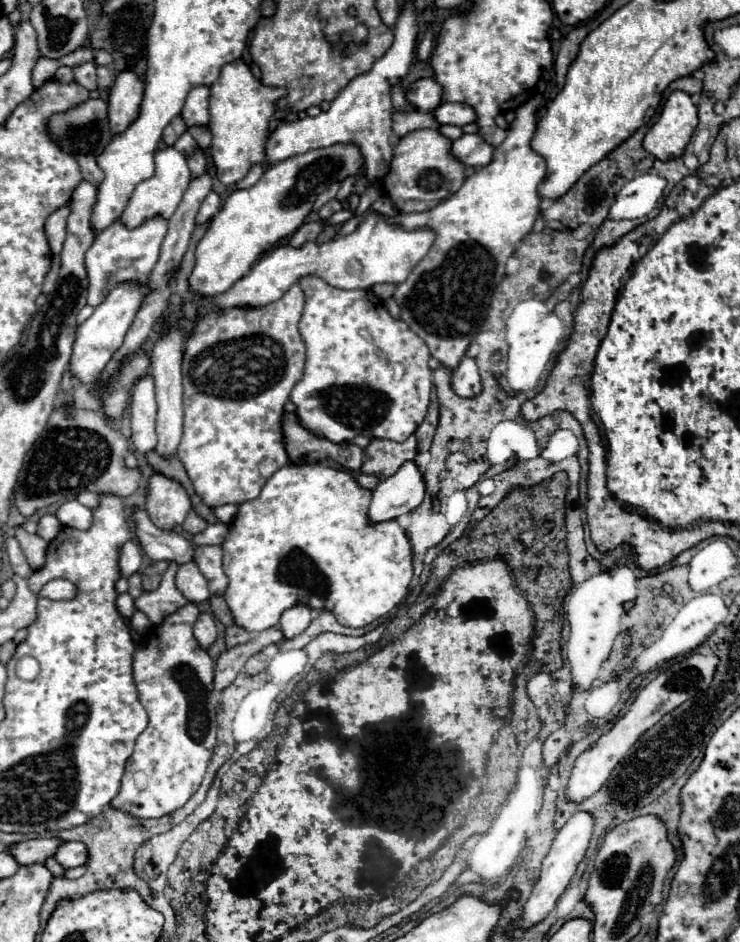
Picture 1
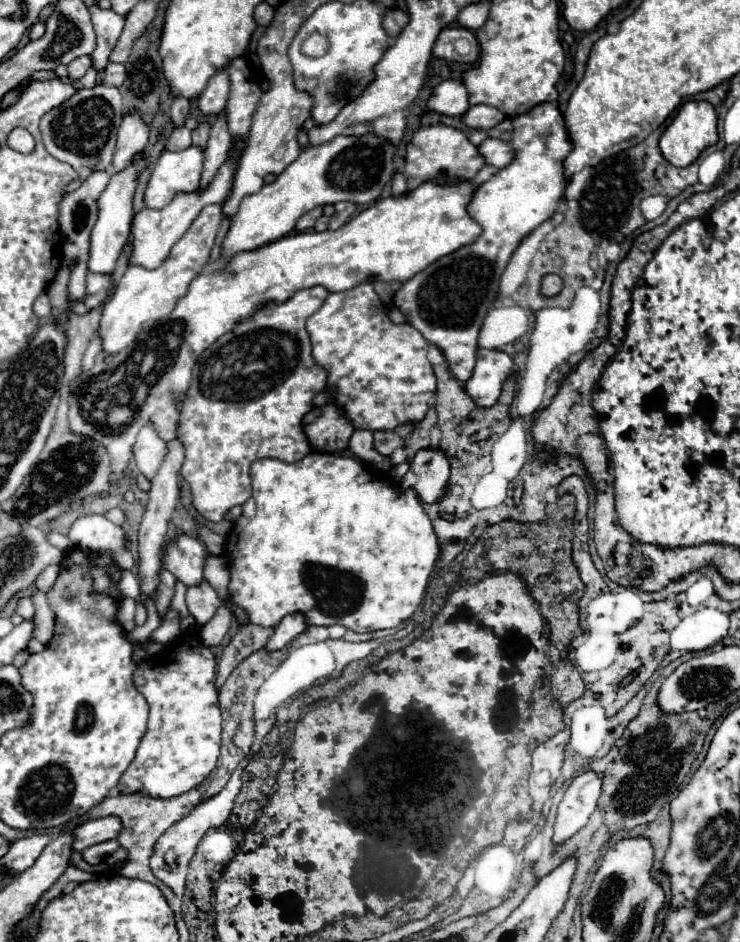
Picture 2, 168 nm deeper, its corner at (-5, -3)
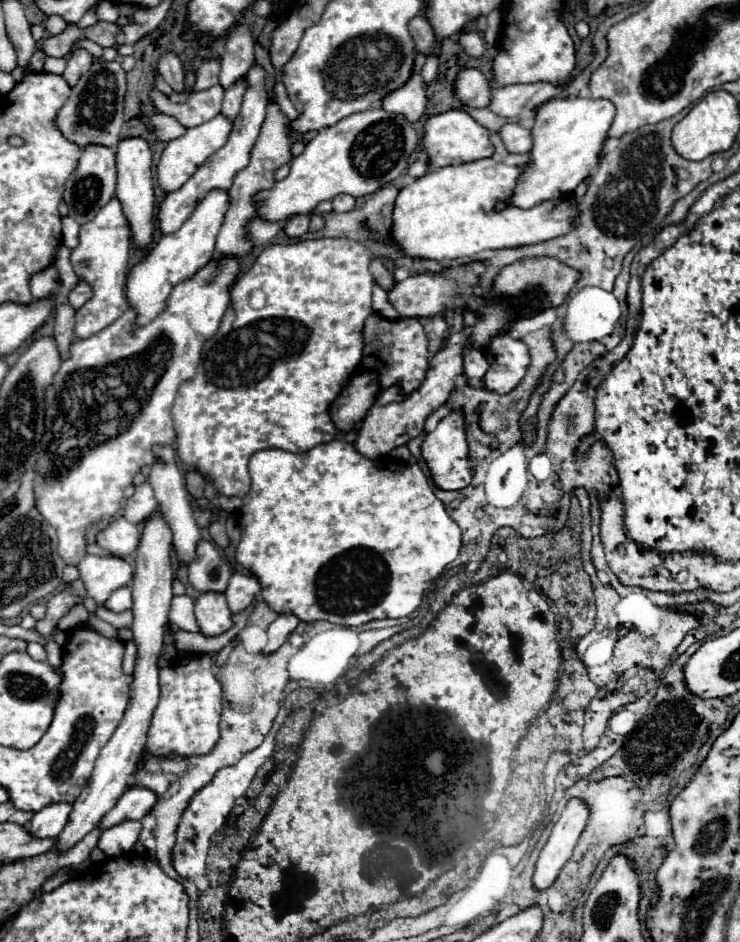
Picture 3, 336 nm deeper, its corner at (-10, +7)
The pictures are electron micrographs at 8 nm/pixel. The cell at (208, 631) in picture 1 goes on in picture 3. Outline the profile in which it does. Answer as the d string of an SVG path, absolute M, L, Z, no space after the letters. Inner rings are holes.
M234 574L230 578L228 590L226 590L226 600L230 606L230 612L242 612L244 608L248 608L254 598L260 592L260 582L256 574Z

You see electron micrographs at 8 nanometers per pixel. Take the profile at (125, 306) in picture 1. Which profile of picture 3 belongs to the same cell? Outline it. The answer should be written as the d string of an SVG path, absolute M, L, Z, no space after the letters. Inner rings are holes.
M212 190L206 198L196 206L196 210L190 214L190 218L182 224L180 230L174 234L166 234L160 238L160 242L148 252L144 260L140 260L128 276L126 284L126 296L130 306L138 312L138 324L144 326L152 322L166 306L166 298L172 292L172 288L186 278L192 278L202 266L206 266L214 254L216 234L224 222L224 214L230 208L230 196L226 190Z

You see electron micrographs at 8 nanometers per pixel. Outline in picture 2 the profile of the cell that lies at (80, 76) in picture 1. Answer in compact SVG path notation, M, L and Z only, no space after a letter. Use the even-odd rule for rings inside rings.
M89 8L89 12L91 12L91 22L93 22L93 28L97 34L97 46L91 54L91 58L93 58L93 68L97 72L101 72L101 70L105 70L105 66L109 62L109 54L121 36L125 16L113 12L113 10L103 10L103 8Z

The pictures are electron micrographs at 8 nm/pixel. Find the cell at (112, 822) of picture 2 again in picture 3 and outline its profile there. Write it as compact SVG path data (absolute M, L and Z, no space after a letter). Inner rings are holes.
M132 786L120 796L116 806L102 818L100 828L110 828L124 820L142 820L154 808L156 802L158 802L158 796L154 794L154 790Z

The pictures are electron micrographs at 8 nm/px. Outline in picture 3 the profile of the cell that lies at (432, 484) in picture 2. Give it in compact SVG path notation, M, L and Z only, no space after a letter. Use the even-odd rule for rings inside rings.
M452 410L448 416L444 416L438 426L426 434L422 442L422 456L430 468L430 474L438 488L442 490L462 490L472 482L472 468L470 468L470 456L468 456L468 440L466 440L466 428L464 428L464 414L462 410Z

